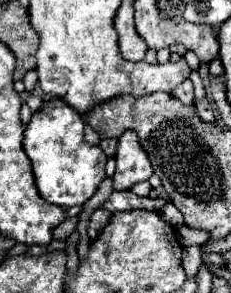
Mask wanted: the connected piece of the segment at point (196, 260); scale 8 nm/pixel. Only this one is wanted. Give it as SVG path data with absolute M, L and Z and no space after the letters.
M188 247L188 249L184 249L182 267L184 267L186 275L188 277L196 277L200 265L202 265L202 249L200 247Z

